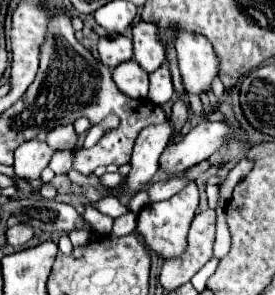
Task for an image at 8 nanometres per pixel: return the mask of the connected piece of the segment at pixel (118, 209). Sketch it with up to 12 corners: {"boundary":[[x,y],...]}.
{"boundary":[[113,196],[100,199],[94,207],[113,219],[128,208]]}

